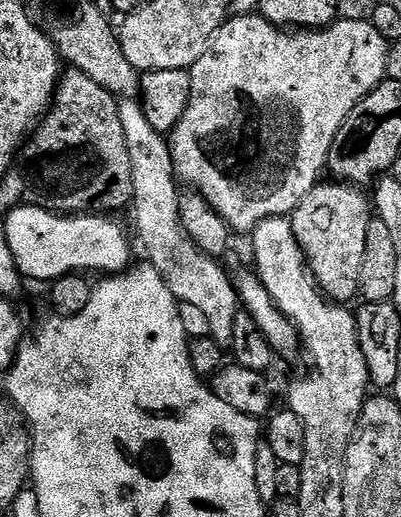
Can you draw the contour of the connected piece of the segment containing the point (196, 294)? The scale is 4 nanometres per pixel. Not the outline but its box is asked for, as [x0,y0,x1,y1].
[119,99,239,346]

